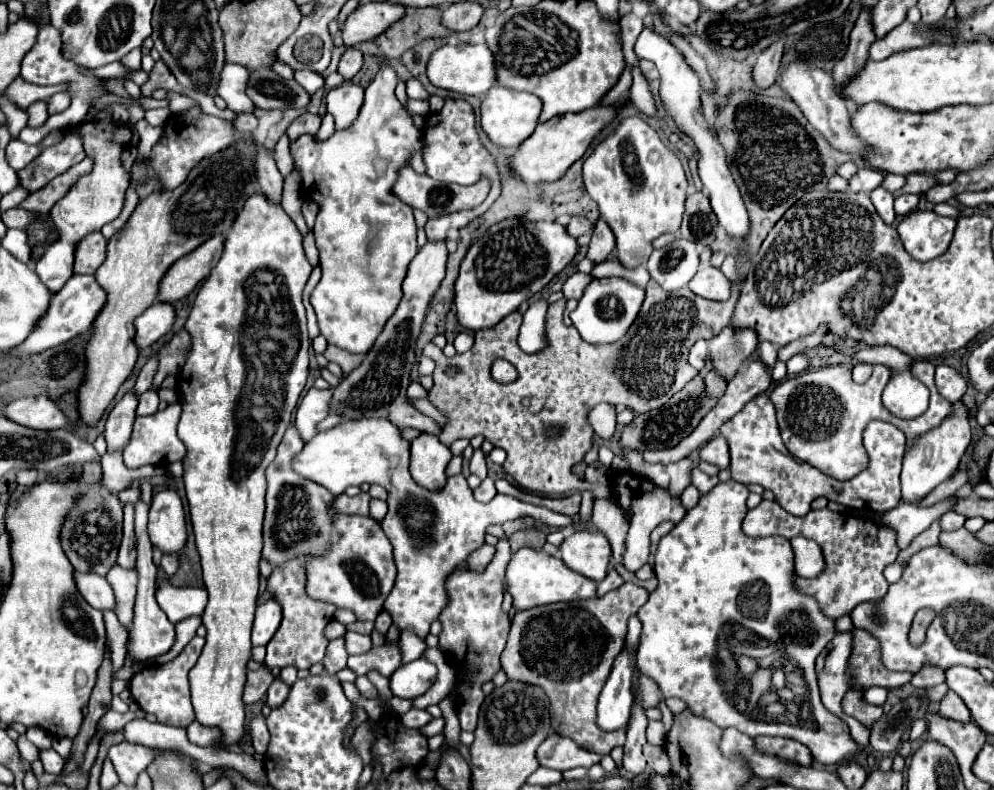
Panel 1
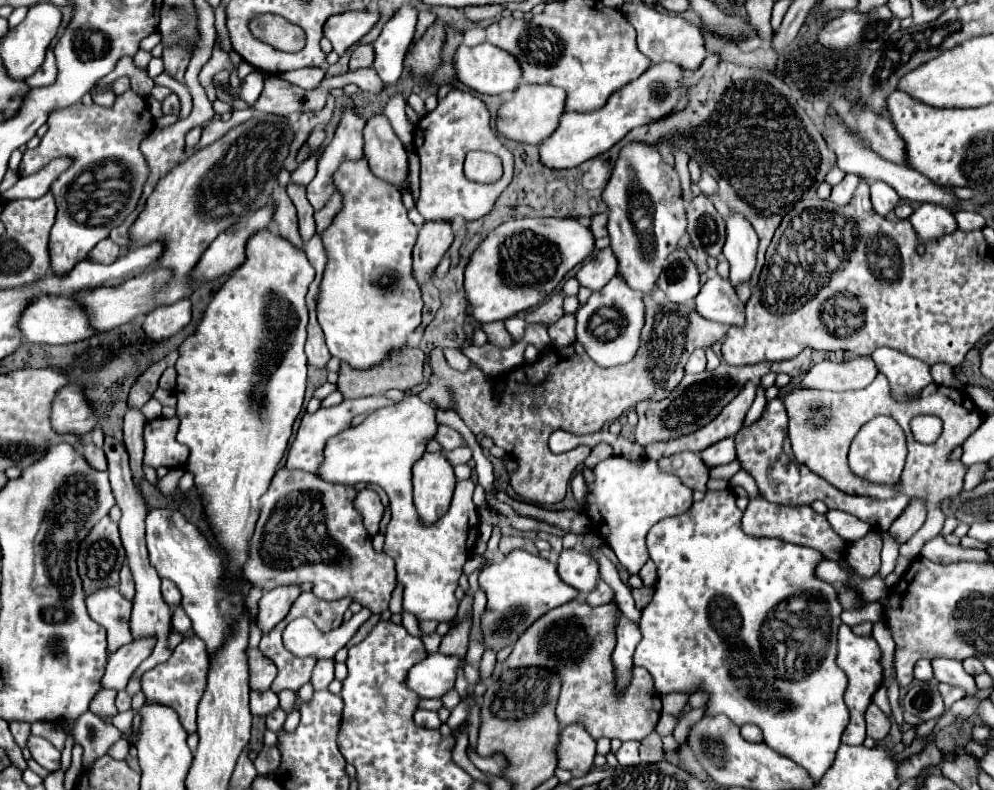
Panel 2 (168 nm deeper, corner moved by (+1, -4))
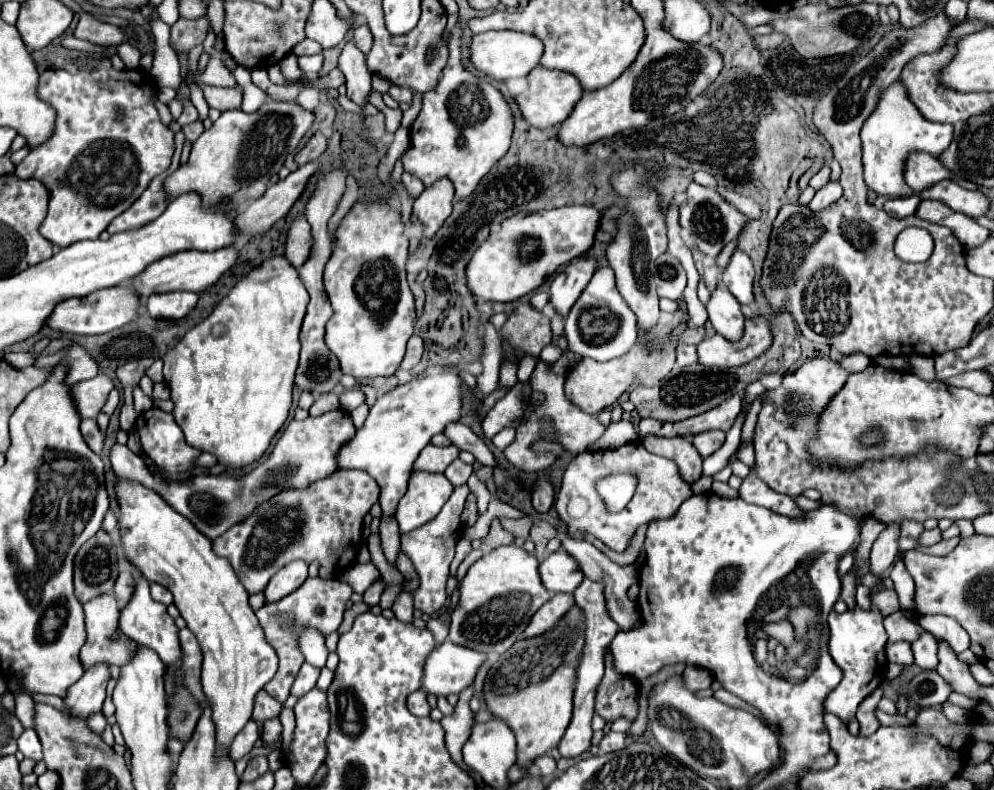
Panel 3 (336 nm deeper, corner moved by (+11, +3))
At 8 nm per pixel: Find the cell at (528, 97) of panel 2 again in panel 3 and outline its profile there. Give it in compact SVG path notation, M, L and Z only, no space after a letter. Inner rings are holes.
M536 66L528 74L528 82L530 82L528 92L516 96L516 104L518 104L520 112L524 114L524 118L534 128L550 128L550 126L562 124L584 94L584 88L580 86L580 80L574 74L562 72L562 70L550 70L544 66Z

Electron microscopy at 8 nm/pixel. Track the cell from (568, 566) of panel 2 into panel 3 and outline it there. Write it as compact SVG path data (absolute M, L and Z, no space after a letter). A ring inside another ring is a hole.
M558 550L540 564L540 580L550 594L574 592L584 580L584 574L580 572L576 560Z

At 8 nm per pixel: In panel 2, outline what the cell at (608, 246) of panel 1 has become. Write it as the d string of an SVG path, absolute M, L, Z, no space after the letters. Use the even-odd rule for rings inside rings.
M610 247L598 251L594 255L592 261L584 263L582 269L576 273L580 285L584 287L590 287L592 291L598 291L602 289L618 271L618 261L616 261L616 255Z

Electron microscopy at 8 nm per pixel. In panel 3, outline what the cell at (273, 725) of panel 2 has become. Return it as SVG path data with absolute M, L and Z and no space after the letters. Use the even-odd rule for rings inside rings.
M266 720L266 722L262 724L262 740L264 740L264 744L274 744L274 742L278 742L280 734L282 734L282 724L280 724L280 720Z

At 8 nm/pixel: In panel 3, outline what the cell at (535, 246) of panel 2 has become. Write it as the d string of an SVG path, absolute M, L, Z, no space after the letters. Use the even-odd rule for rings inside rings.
M564 206L534 214L516 214L504 220L500 232L490 234L474 252L466 276L468 288L476 298L512 302L536 290L562 264L584 256L594 246L602 212L594 206Z

